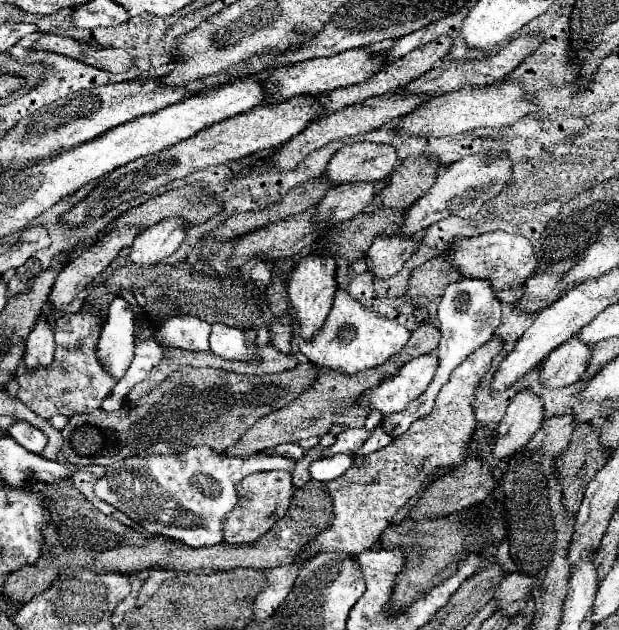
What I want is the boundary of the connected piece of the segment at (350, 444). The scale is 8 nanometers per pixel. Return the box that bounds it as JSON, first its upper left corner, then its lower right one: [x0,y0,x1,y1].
[325,427,372,456]

